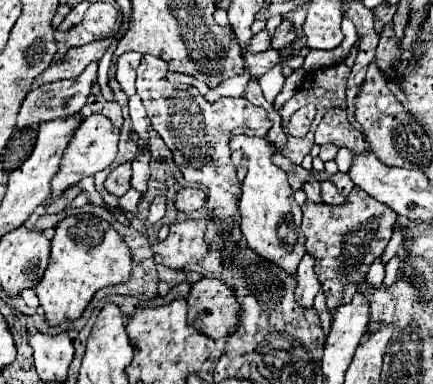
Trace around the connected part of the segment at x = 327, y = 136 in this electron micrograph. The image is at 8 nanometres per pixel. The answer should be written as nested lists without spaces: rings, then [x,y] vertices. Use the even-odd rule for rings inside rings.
[[[331,107],[323,115],[315,131],[315,143],[317,145],[335,143],[337,147],[347,147],[355,153],[361,153],[365,149],[363,133],[351,125],[347,111],[343,107]]]

